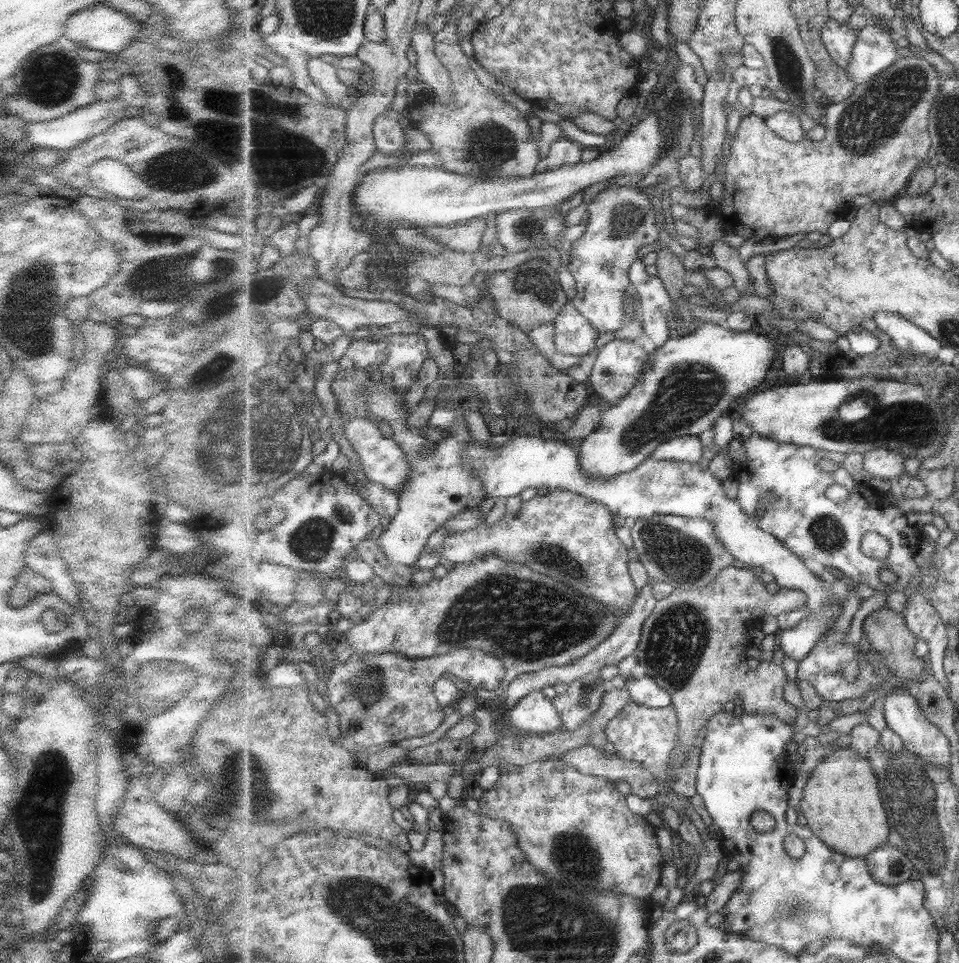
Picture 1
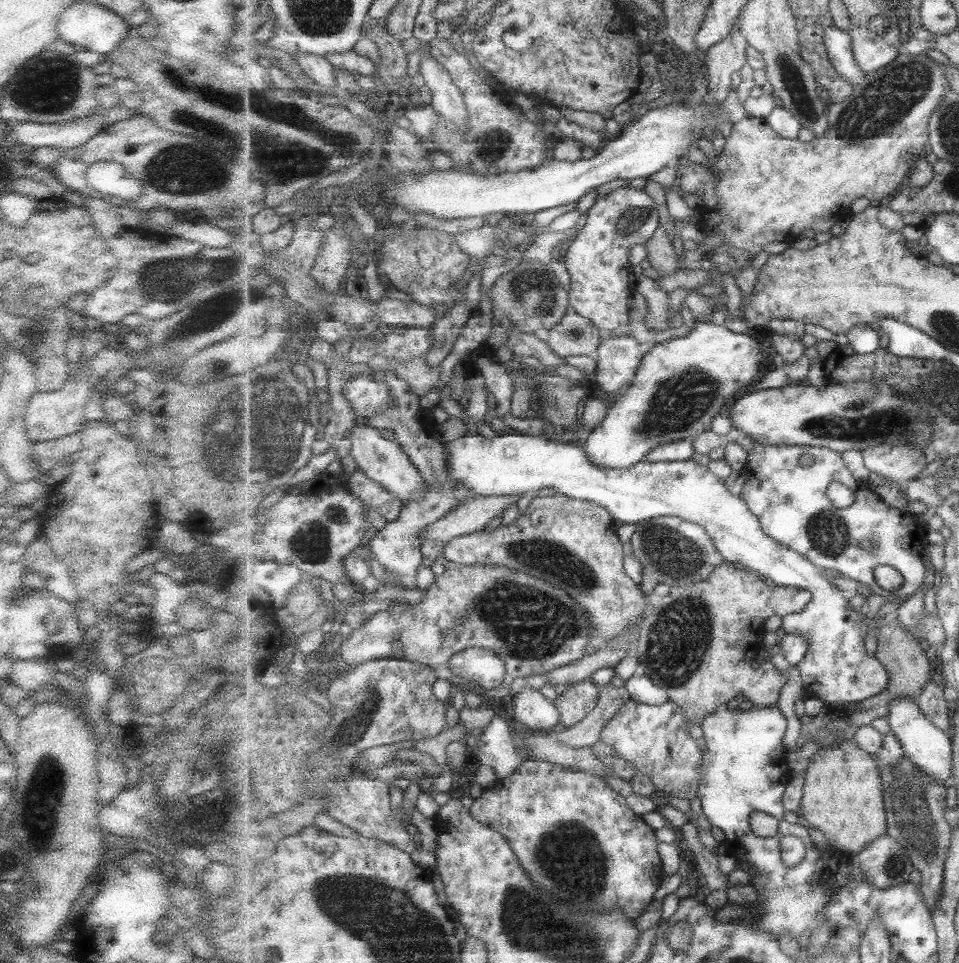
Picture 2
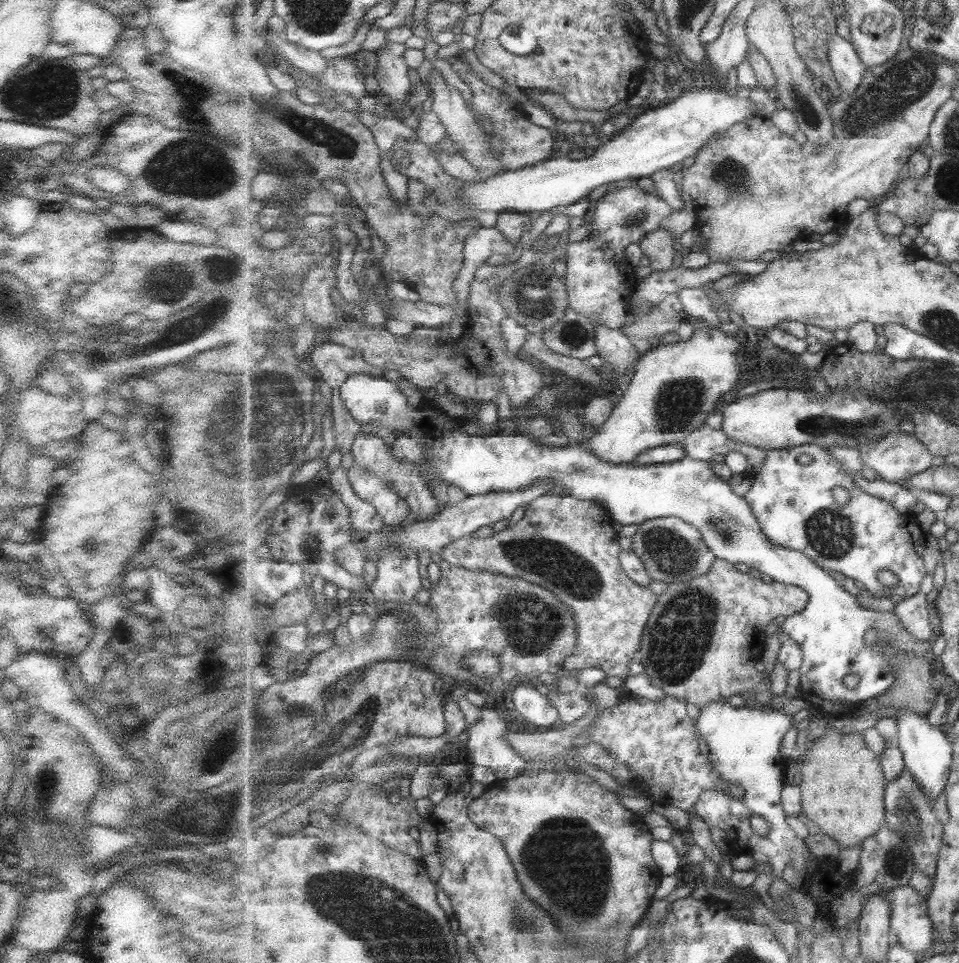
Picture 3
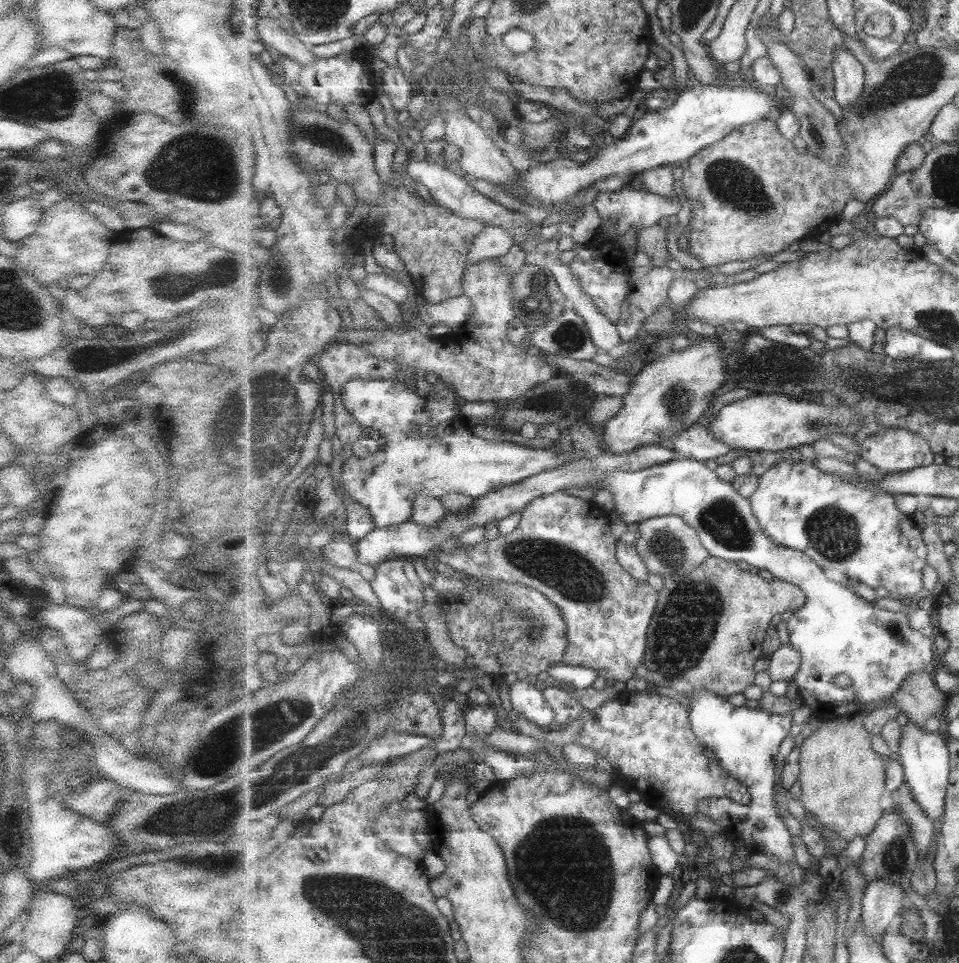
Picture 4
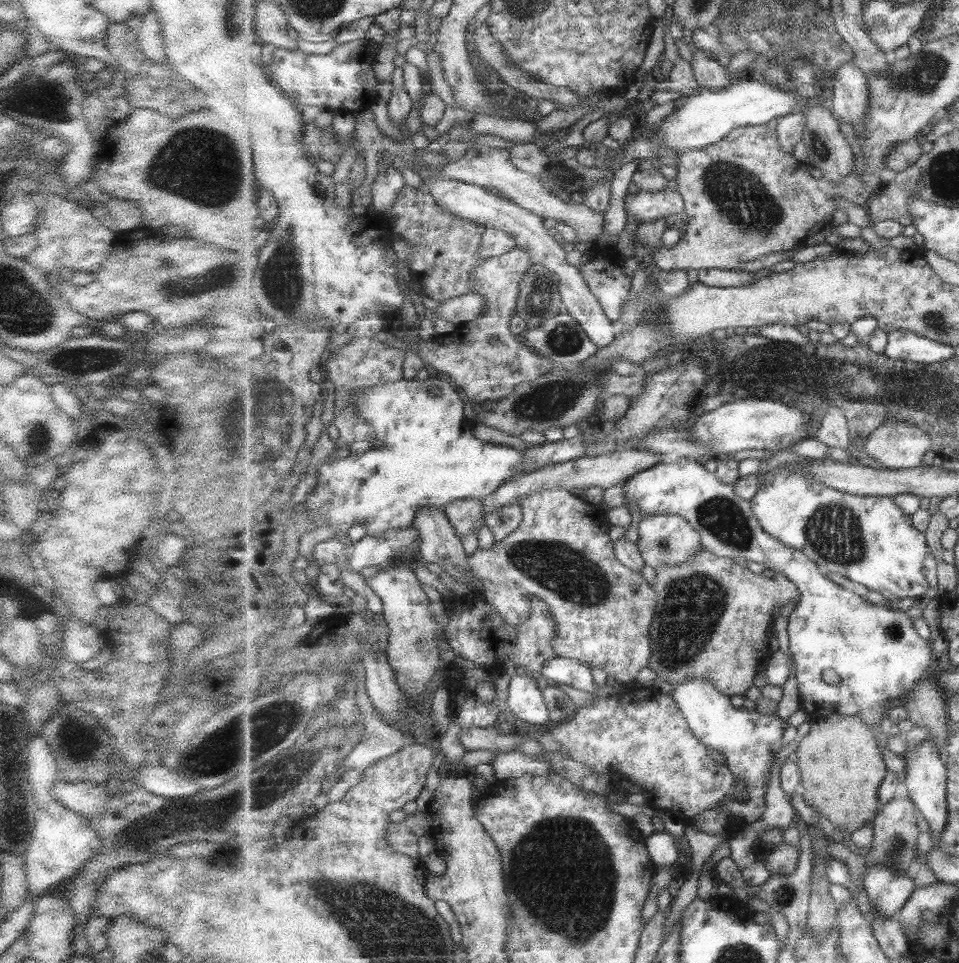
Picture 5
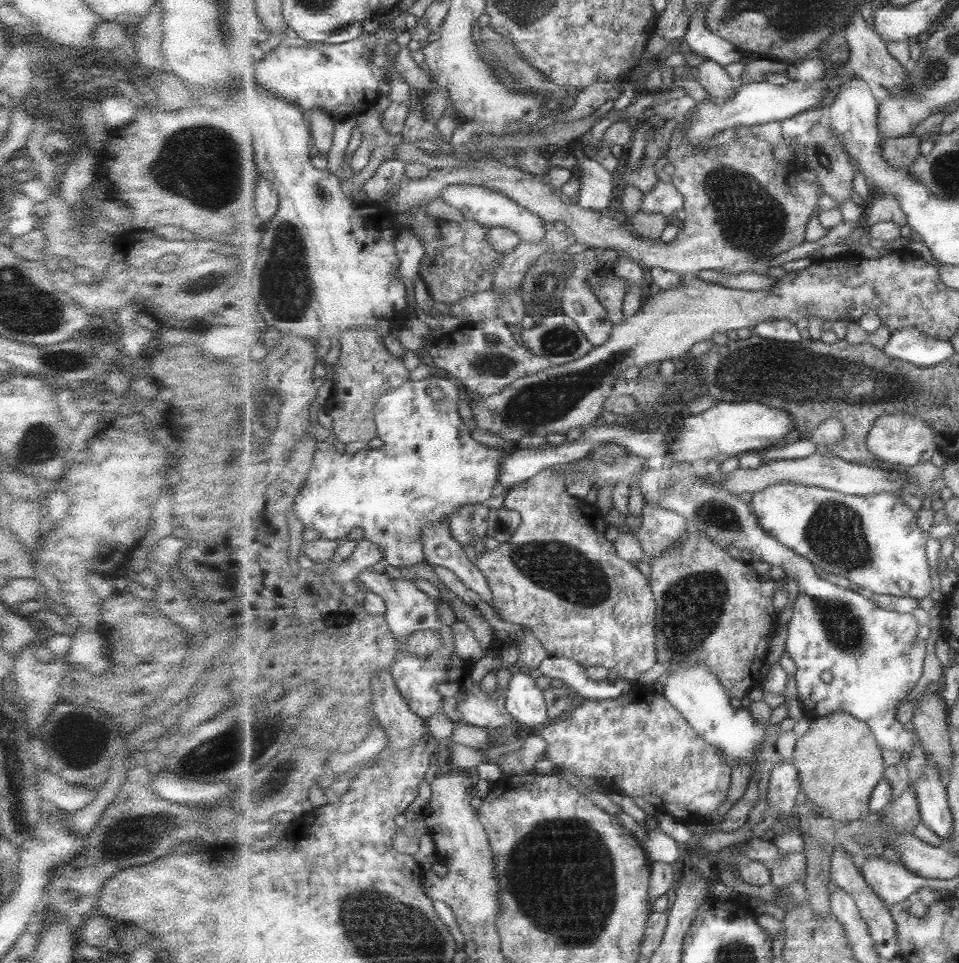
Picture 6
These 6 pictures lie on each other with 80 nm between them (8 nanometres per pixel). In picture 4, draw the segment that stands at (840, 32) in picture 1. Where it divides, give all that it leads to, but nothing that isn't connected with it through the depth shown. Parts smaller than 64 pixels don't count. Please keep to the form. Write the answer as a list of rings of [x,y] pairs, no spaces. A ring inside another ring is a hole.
[[[845,47],[839,49],[834,57],[834,100],[843,108],[862,96],[866,85],[865,66]]]

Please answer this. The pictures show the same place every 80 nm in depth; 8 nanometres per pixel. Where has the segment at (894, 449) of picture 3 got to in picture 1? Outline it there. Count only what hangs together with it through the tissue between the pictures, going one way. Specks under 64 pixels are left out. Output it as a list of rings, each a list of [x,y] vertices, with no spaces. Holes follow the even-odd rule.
[[[885,448],[874,449],[864,455],[864,470],[871,477],[889,481],[898,480],[907,476],[905,460],[905,457],[897,451]]]

